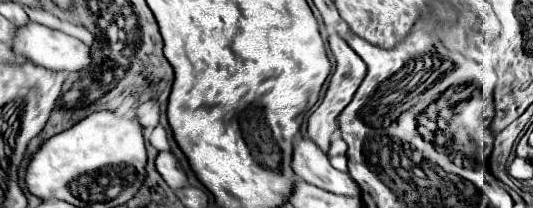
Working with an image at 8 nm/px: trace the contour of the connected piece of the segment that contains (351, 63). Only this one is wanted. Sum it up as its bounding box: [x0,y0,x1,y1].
[307,32,367,154]

